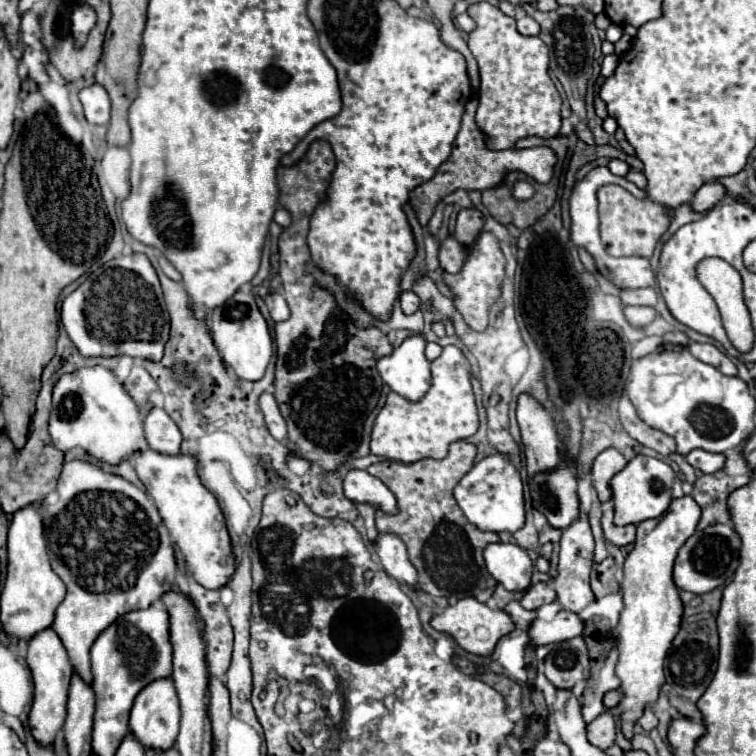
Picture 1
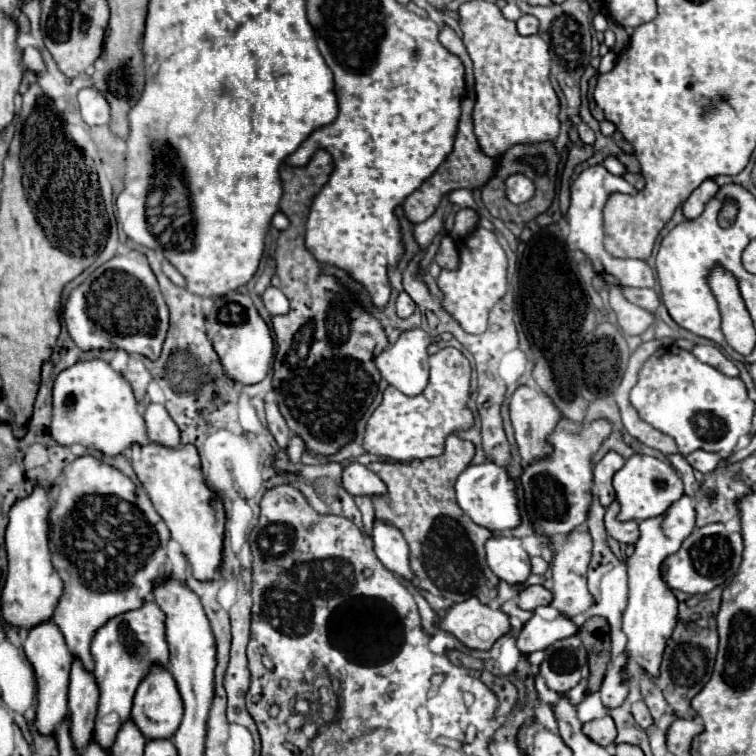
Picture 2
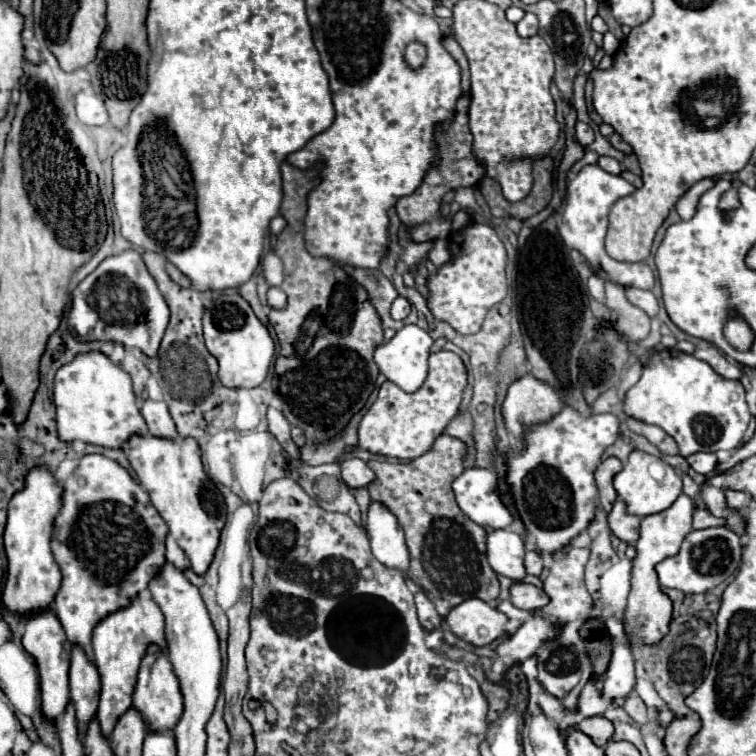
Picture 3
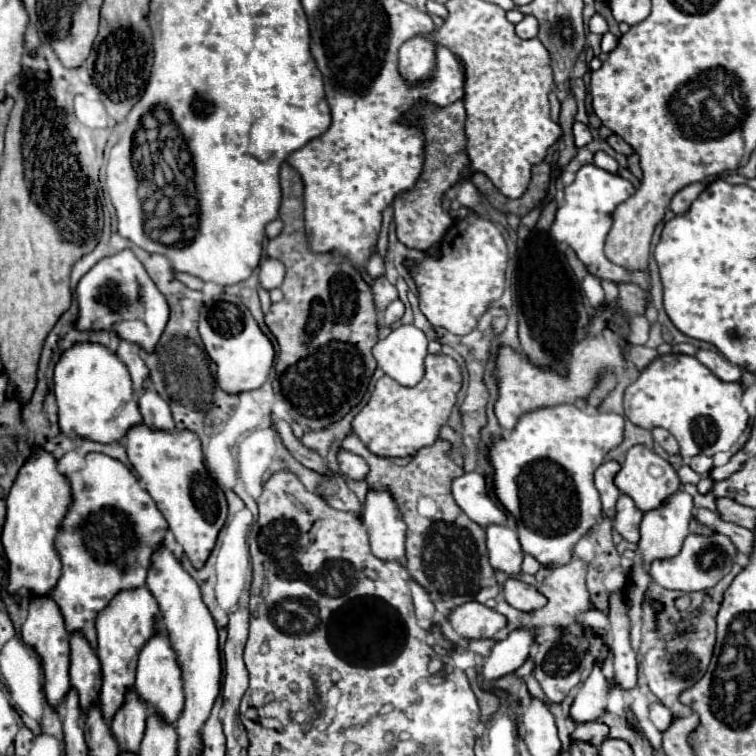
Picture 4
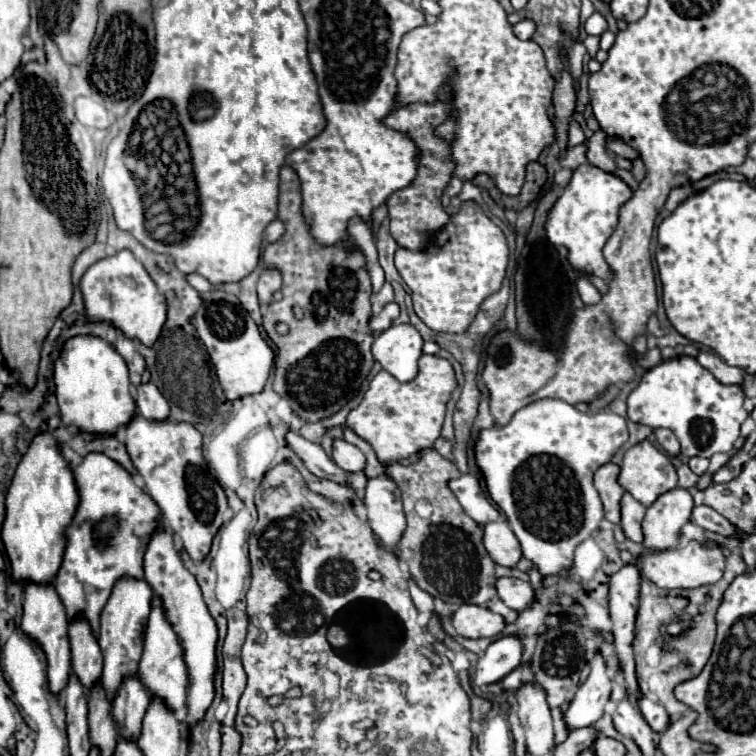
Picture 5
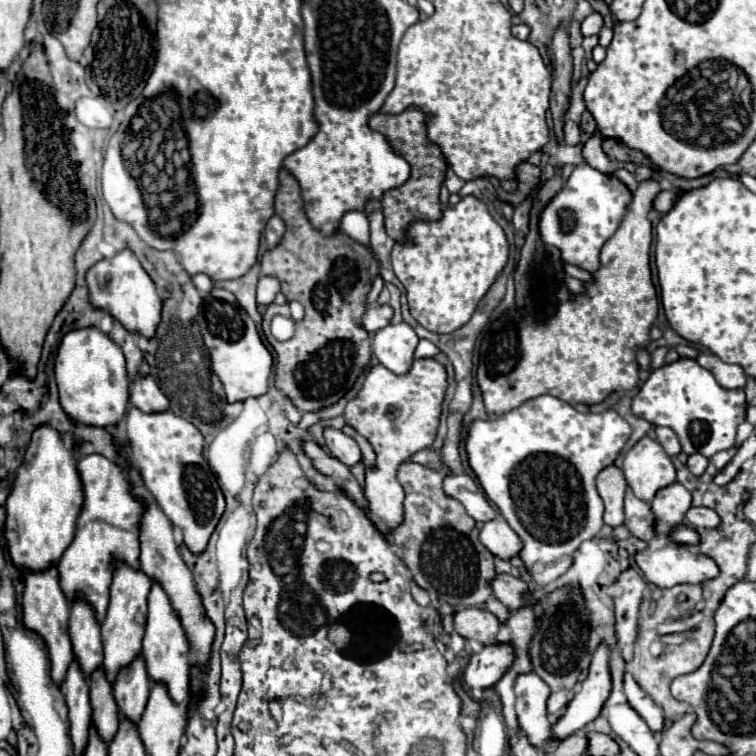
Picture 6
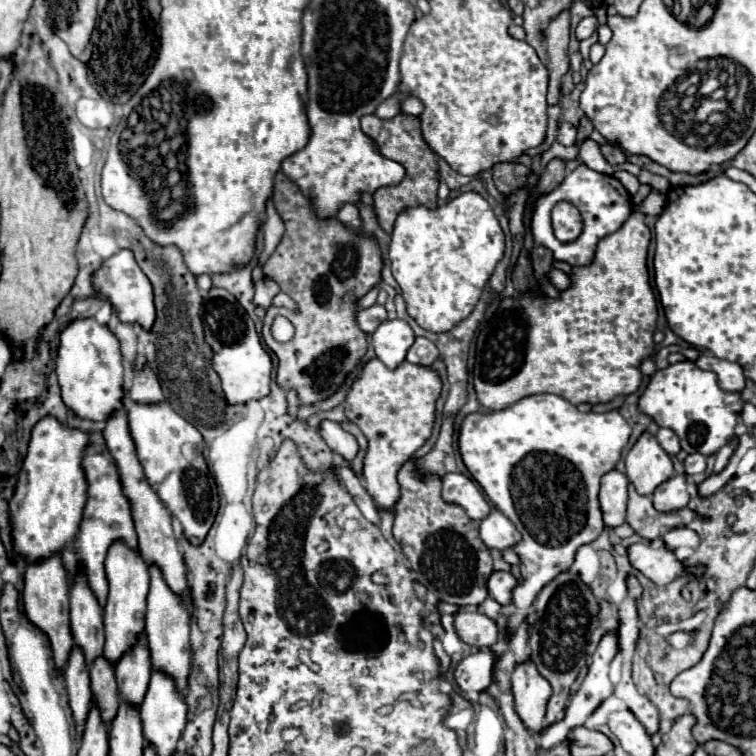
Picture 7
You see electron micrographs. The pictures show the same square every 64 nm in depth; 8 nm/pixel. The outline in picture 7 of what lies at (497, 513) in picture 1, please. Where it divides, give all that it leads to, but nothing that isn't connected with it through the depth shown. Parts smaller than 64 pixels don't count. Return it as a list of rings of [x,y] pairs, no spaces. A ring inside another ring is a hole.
[[[446,474],[442,480],[444,480],[442,498],[446,502],[462,506],[472,520],[484,520],[492,512],[492,506],[486,502],[482,490],[468,476]]]

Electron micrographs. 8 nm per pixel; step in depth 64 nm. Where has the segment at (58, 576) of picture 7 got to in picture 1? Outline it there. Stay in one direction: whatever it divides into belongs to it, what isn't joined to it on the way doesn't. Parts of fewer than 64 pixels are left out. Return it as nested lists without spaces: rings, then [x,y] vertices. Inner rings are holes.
[[[52,628],[42,630],[40,634],[36,634],[28,642],[26,662],[30,666],[32,680],[34,680],[34,700],[32,700],[32,708],[30,708],[30,714],[28,714],[28,728],[30,728],[32,738],[40,746],[50,748],[56,734],[64,726],[68,688],[70,688],[70,680],[72,680],[74,670],[72,670],[72,666],[68,662],[68,654],[66,654],[60,638],[56,638],[56,632]]]

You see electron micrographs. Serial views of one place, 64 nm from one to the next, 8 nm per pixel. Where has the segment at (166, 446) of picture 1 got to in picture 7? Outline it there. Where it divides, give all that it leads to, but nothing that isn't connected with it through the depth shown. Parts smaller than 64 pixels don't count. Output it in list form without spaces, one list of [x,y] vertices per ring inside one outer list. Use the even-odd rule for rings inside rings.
[[[150,368],[134,372],[134,380],[132,380],[132,388],[128,390],[128,396],[138,404],[154,404],[164,400],[158,378]]]

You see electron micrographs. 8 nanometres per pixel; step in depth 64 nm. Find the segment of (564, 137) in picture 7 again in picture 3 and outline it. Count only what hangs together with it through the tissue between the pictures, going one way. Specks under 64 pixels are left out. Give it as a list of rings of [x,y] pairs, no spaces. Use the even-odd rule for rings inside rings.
[[[578,122],[578,124],[576,124],[576,138],[578,138],[578,142],[580,142],[582,146],[588,146],[588,144],[594,142],[594,132],[592,132],[592,128],[590,128],[588,124]]]

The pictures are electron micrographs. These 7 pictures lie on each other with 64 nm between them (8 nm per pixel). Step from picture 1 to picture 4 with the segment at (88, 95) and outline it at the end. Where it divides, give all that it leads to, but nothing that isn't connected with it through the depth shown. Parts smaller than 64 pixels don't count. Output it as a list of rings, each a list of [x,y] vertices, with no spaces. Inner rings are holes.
[[[76,96],[74,112],[76,112],[76,118],[88,128],[106,128],[110,124],[110,116],[108,116],[104,104],[96,98]]]

